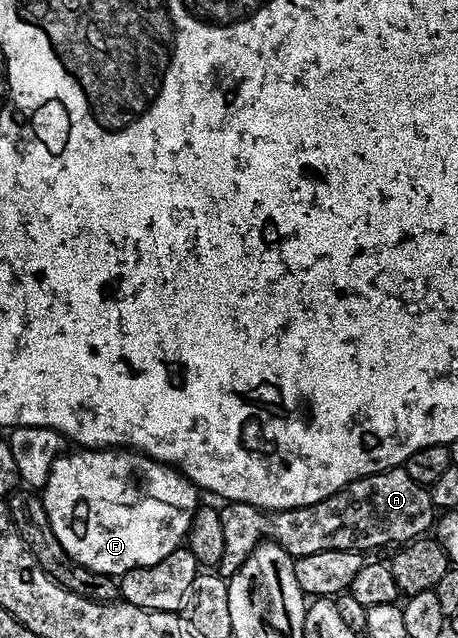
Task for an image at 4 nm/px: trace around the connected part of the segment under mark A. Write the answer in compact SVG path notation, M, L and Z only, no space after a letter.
M402 467L387 469L381 473L366 475L362 479L351 481L346 488L340 489L334 495L306 507L265 512L250 503L229 501L221 504L219 511L222 515L225 550L222 553L222 563L218 566L218 572L225 579L234 576L242 567L242 563L250 559L252 552L265 538L278 542L294 559L306 555L318 555L318 551L350 551L351 549L369 551L368 549L380 549L383 545L395 546L397 543L415 541L433 528L438 517L438 510L432 503L429 486L414 483L414 479L410 479L410 475Z

